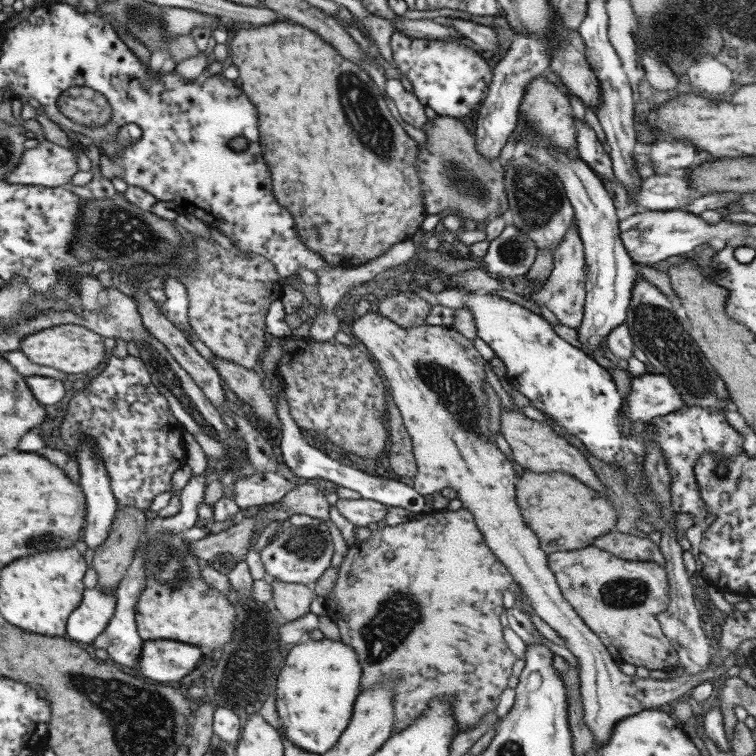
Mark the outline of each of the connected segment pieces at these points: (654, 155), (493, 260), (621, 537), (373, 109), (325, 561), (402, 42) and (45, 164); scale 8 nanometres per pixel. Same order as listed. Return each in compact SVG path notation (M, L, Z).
M688 140L656 141L650 150L650 164L654 168L654 175L671 175L680 173L691 164L699 151Z
M513 225L506 226L498 238L489 242L486 256L479 258L486 264L486 271L514 279L527 274L536 260L537 248L524 232Z
M612 530L592 540L591 545L614 554L622 560L650 561L666 566L666 557L661 553L659 545L653 543L648 537L640 538Z
M276 20L274 24L260 24L254 28L240 28L230 43L232 52L232 64L240 70L240 80L242 80L242 90L246 96L256 104L258 108L258 118L260 118L260 142L262 142L262 154L266 158L266 164L272 173L272 191L276 201L286 207L292 213L296 221L296 229L300 239L304 241L308 249L316 251L322 255L322 259L333 266L356 267L366 264L368 260L384 254L391 246L398 242L404 242L422 228L424 219L427 216L424 199L422 199L422 181L418 175L418 142L411 138L400 122L390 113L390 109L384 102L382 90L372 81L368 72L363 67L346 60L330 43L318 36L316 32L297 23L290 24L289 21L282 22Z
M324 523L298 527L286 524L259 553L268 579L307 585L316 582L330 566L334 546L330 531Z
M395 32L390 40L393 64L413 86L413 93L424 105L440 116L462 118L476 110L488 97L492 83L493 68L478 52L456 40L436 41L426 38L408 38L402 32Z
M47 139L39 140L35 148L26 149L18 161L18 165L6 173L6 184L24 184L44 187L62 187L69 186L71 178L78 172L78 164L76 162L75 153L72 152L72 147L62 147L52 143Z

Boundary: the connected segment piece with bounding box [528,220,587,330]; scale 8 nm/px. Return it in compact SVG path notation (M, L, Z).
M572 220L564 240L558 244L558 248L553 251L554 268L551 275L544 282L540 290L536 290L528 298L535 301L541 308L546 306L554 316L567 327L578 329L582 322L585 305L585 283L587 282L587 266L585 263L585 252L583 242L576 226L576 220Z

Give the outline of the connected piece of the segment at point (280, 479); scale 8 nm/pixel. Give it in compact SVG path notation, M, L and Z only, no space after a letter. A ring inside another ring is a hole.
M255 471L250 477L238 477L234 483L234 500L240 509L279 502L296 484L280 472Z

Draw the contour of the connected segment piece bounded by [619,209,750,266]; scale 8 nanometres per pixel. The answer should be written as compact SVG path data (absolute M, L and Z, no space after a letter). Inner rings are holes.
M672 209L667 211L642 210L627 219L619 221L621 239L635 265L653 265L662 262L670 256L681 255L690 252L700 244L708 243L708 240L718 237L724 242L732 239L750 237L747 233L749 224L732 223L728 220L720 220L718 224L708 224L706 218L696 216L692 212Z

